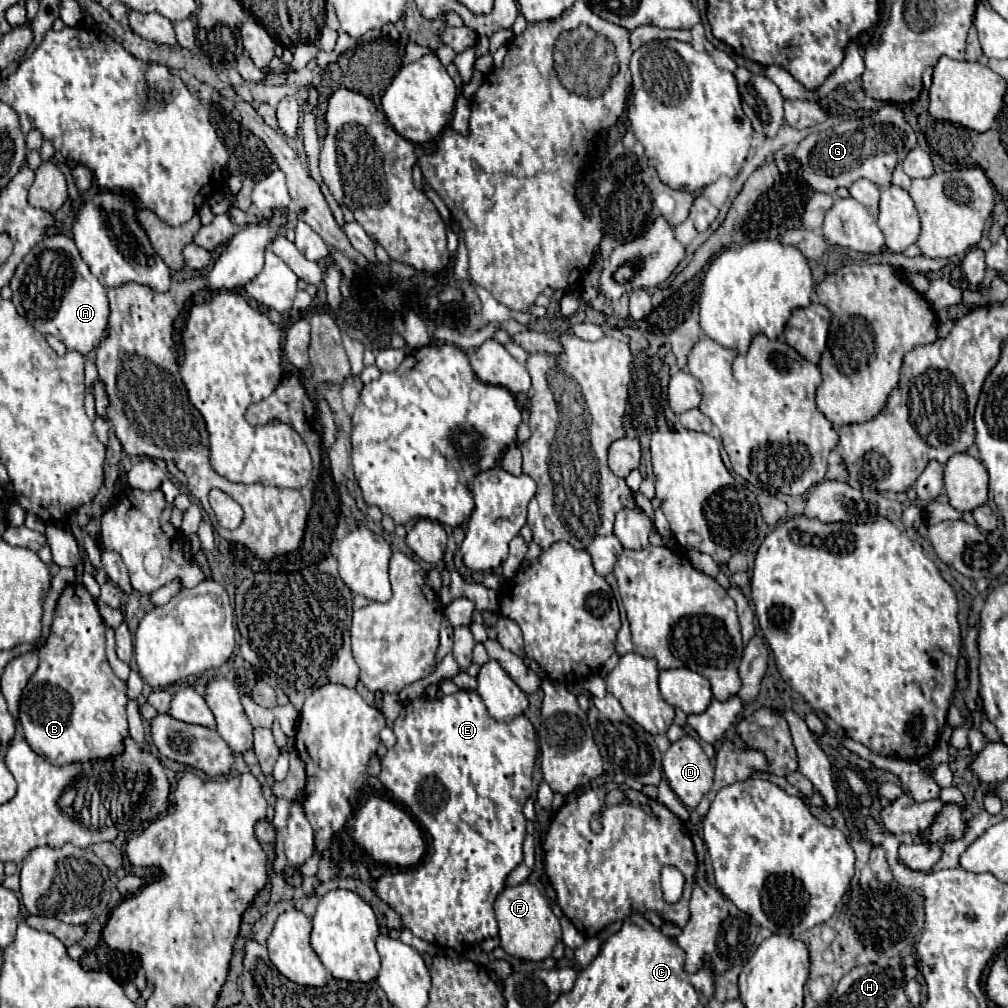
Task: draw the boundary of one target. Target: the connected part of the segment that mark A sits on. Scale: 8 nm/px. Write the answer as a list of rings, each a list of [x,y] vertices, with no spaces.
[[[51,235],[35,245],[17,267],[11,279],[11,289],[11,301],[17,313],[37,331],[55,335],[67,349],[87,355],[107,335],[109,301],[105,287],[91,275],[71,237]]]

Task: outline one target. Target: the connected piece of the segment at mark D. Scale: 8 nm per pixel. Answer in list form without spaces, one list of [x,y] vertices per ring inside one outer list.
[[[689,735],[671,743],[663,753],[663,773],[673,793],[689,809],[695,809],[713,785],[713,765],[701,745]]]

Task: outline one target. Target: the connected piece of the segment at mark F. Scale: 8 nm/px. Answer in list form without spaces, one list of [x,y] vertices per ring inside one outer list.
[[[527,881],[517,887],[503,889],[503,893],[495,901],[495,917],[499,923],[501,947],[517,959],[543,961],[551,957],[553,947],[557,945],[557,941],[561,941],[561,925],[551,911],[549,899]]]

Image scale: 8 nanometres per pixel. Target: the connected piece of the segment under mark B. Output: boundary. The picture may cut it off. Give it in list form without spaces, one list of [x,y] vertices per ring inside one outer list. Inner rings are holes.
[[[67,585],[57,601],[53,627],[49,639],[39,649],[39,669],[29,679],[23,701],[19,707],[19,725],[23,729],[29,747],[45,757],[53,765],[65,765],[73,761],[103,759],[123,751],[123,739],[127,737],[127,685],[117,679],[109,667],[105,655],[105,623],[97,611],[95,599],[83,585]]]

